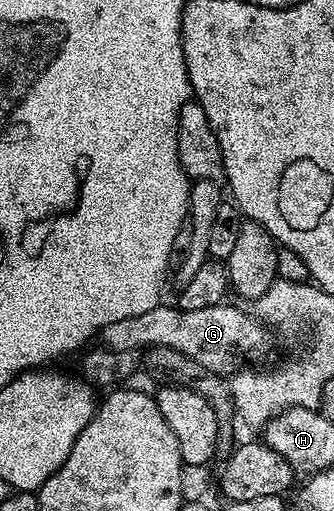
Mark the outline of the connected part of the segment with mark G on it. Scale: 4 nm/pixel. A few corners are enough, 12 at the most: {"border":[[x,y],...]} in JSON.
{"border":[[162,304],[99,332],[106,350],[175,348],[222,376],[265,358],[235,306]]}

